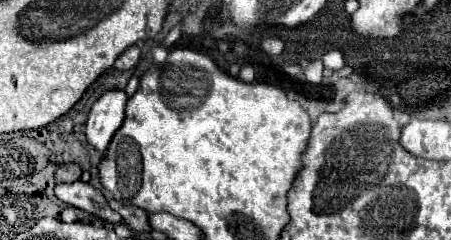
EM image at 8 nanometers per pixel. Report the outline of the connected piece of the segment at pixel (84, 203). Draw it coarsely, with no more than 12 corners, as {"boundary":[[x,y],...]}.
{"boundary":[[89,183],[57,185],[55,195],[71,207],[109,223],[123,217]]}

